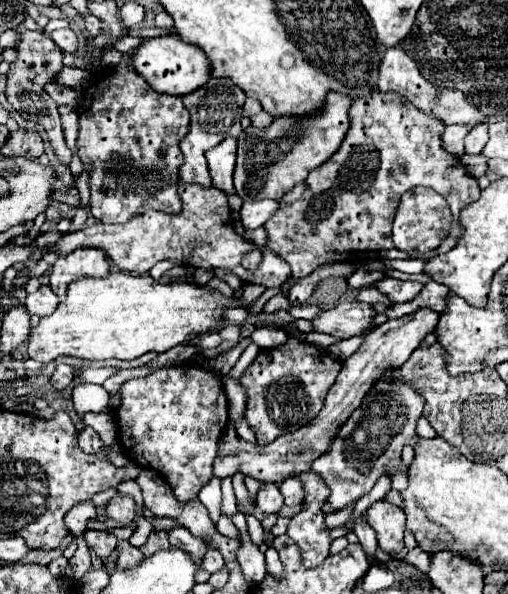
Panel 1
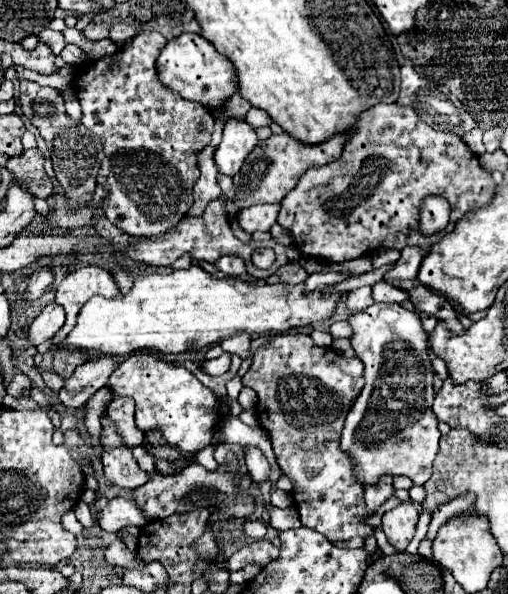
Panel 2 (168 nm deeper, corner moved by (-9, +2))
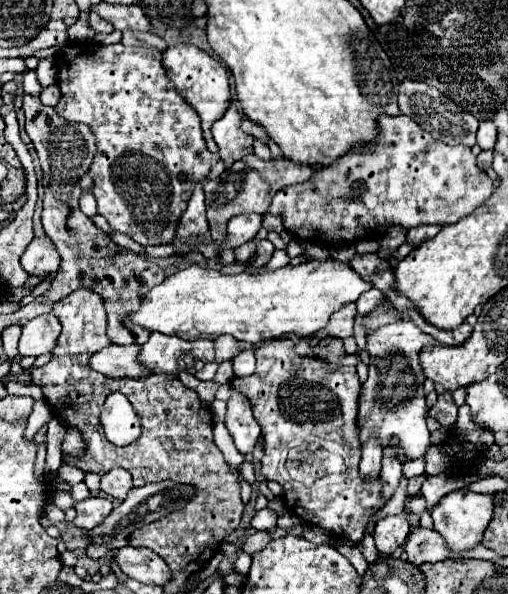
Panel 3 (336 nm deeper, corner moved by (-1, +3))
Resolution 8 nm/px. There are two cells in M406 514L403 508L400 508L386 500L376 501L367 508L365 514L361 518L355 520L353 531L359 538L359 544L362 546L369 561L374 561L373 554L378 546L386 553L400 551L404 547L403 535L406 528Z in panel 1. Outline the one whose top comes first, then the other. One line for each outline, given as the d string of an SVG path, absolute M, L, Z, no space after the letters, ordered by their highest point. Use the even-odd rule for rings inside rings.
M380 500L370 505L364 516L365 521L376 531L378 546L383 551L390 554L403 549L407 520L403 508Z
M364 515L355 520L353 531L359 538L359 544L362 546L363 551L366 552L369 561L374 561L373 554L378 548L376 531L365 521Z

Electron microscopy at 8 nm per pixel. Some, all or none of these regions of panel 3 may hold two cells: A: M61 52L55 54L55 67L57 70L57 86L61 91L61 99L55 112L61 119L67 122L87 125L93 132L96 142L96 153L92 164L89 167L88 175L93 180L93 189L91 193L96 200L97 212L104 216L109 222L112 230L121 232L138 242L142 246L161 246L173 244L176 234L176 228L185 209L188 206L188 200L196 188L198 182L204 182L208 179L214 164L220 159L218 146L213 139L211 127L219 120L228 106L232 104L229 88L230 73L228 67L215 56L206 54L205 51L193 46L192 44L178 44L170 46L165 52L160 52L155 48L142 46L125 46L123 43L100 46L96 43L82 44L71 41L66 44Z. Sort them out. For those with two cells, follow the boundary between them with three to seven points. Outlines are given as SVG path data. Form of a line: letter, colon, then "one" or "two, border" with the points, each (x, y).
A: two, border (162, 52), (161, 62), (168, 79), (198, 115), (206, 147), (217, 153)

